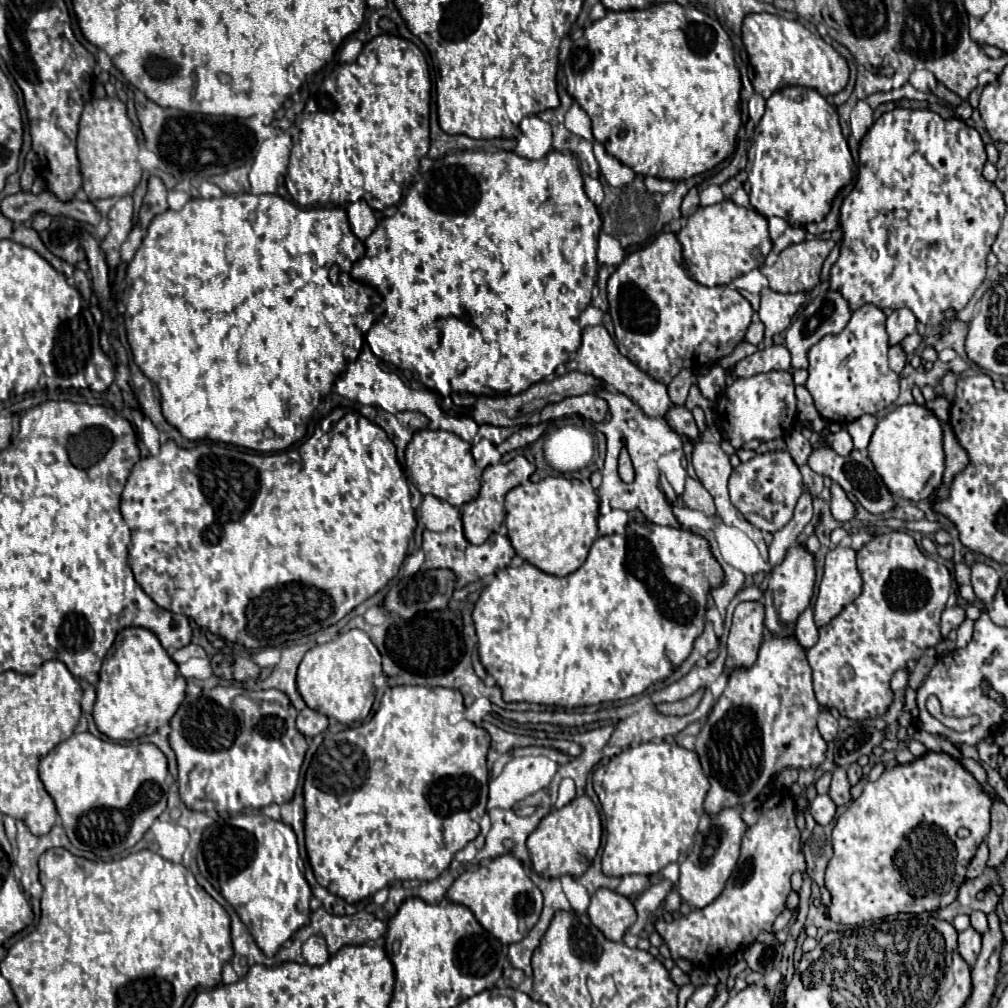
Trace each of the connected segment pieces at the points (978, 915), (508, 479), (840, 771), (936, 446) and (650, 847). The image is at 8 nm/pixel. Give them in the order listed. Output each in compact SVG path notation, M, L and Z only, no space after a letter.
M972 911L972 913L970 913L970 925L972 925L980 935L984 935L984 933L988 931L986 913L982 913L982 911Z
M517 455L509 463L496 463L496 465L488 465L484 469L480 495L474 501L462 505L464 537L472 545L484 543L492 533L496 533L500 529L500 525L504 521L504 501L506 494L510 489L514 489L516 485L522 485L522 483L530 481L530 477L535 472L535 469L536 467L522 455Z
M838 767L838 769L832 773L832 785L830 785L828 795L830 795L830 799L832 799L836 805L846 805L846 803L850 801L850 783L848 783L846 769L844 769L844 767Z
M916 403L896 407L878 425L870 439L868 453L876 473L884 479L884 485L892 495L908 501L928 499L942 481L944 473L944 449L942 449L942 425L938 417Z
M666 741L632 745L600 765L592 783L606 815L604 875L654 875L688 853L704 811L704 797L710 789L694 751Z

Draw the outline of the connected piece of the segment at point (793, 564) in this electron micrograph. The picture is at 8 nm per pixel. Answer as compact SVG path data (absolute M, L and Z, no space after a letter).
M792 545L786 551L786 557L780 565L776 565L770 571L768 577L768 591L764 593L764 607L766 607L766 629L770 633L776 633L778 637L794 633L794 625L798 615L810 605L812 593L814 593L814 555L806 549L806 545Z

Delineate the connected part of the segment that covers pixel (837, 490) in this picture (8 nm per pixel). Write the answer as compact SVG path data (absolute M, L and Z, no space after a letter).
M832 485L832 515L838 523L850 521L856 517L856 507L854 503L848 499L848 495L844 493L844 489L840 485Z

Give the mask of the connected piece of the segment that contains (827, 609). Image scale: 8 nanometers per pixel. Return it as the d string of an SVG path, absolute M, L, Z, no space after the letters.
M836 547L826 553L824 577L814 603L814 621L818 627L828 625L848 603L862 591L862 579L856 569L856 551Z

